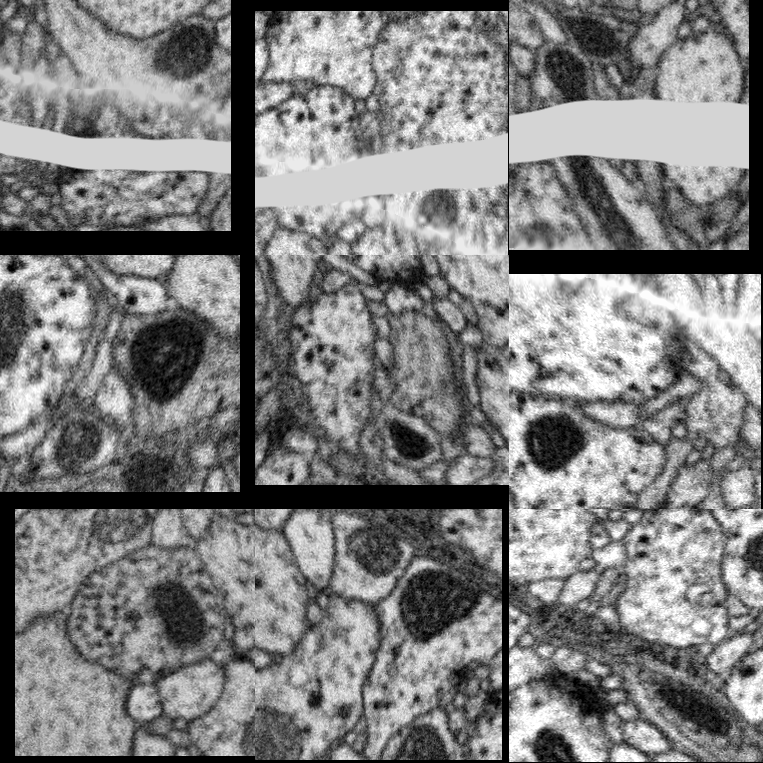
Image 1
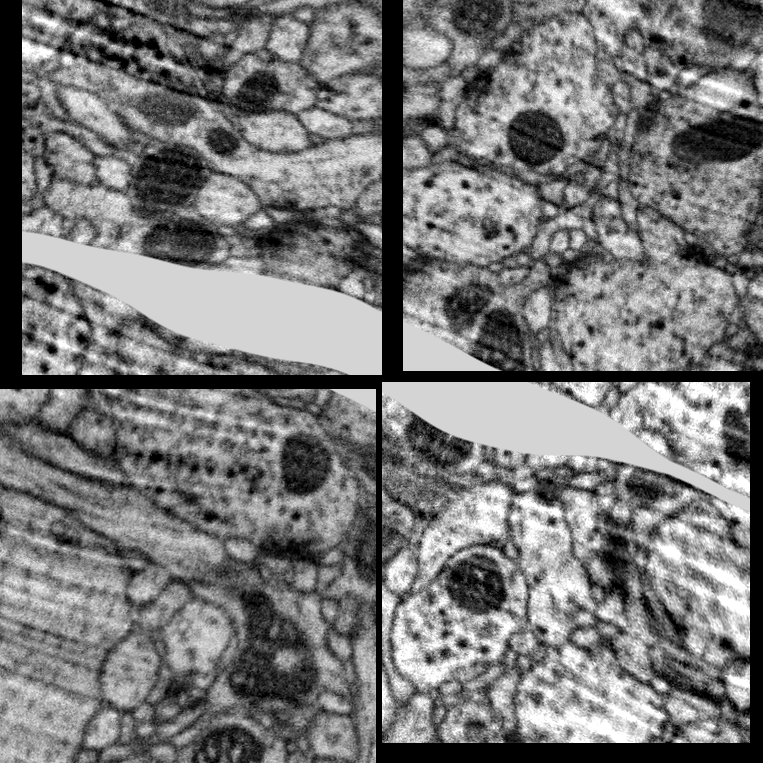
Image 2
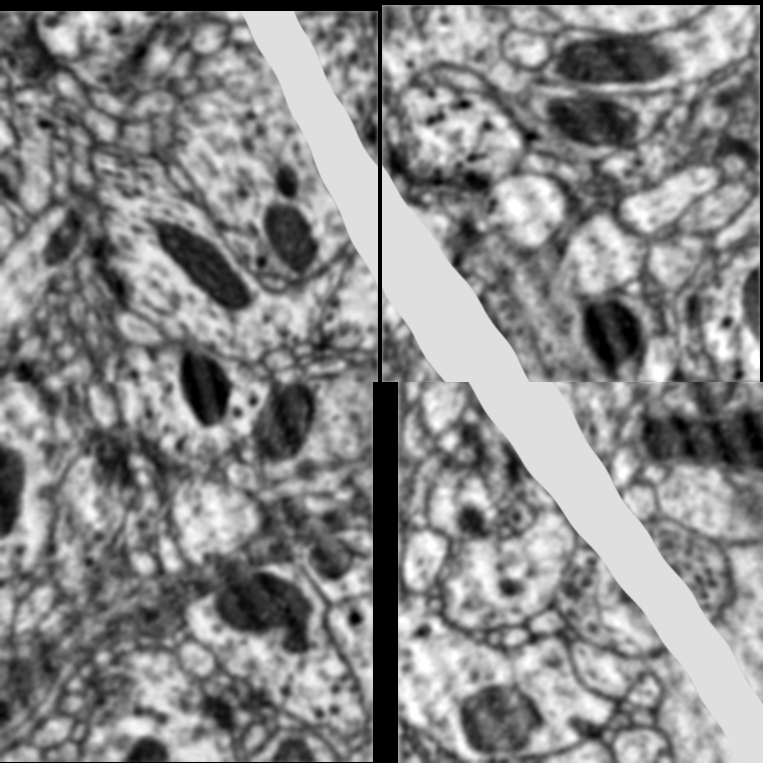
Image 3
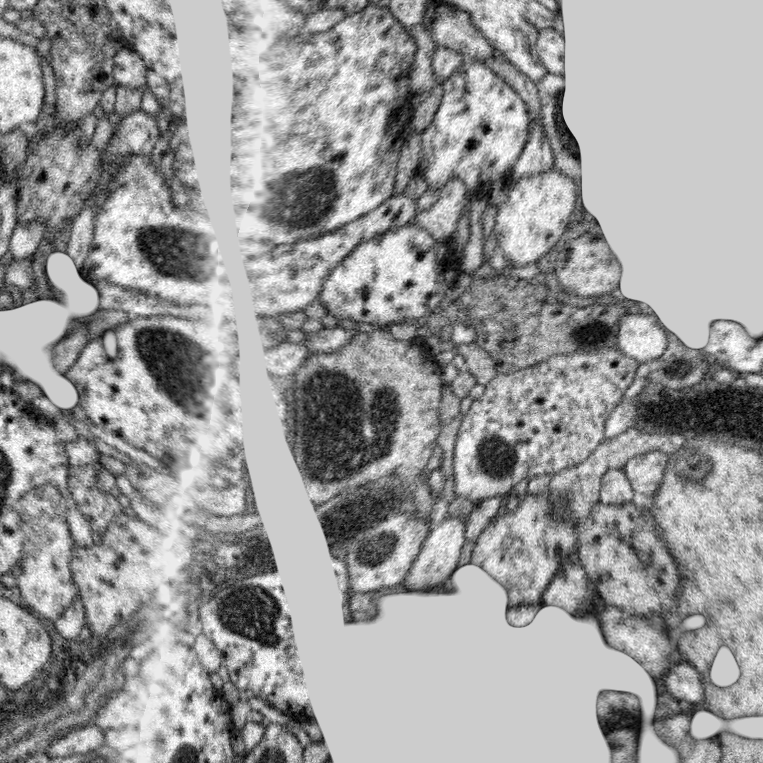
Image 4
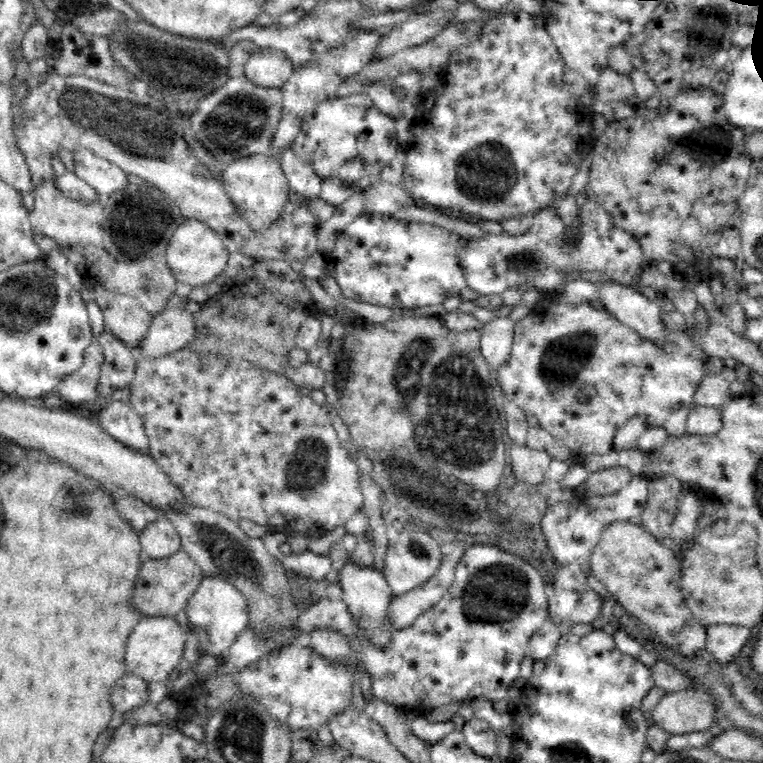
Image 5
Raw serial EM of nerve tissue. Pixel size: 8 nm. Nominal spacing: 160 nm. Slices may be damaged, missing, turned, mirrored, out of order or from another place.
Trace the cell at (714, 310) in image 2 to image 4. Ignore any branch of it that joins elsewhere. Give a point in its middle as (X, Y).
(151, 389)

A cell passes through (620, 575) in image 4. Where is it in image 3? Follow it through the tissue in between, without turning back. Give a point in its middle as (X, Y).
(622, 599)

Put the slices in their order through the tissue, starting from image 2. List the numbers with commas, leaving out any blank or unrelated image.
2, 5, 4, 3, 1

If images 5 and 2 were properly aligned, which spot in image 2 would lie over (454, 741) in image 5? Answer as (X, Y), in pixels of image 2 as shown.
(435, 731)

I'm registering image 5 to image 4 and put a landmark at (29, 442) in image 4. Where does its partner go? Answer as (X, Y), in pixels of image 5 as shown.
(714, 458)

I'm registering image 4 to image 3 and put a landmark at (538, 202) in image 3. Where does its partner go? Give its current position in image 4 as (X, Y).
(541, 233)

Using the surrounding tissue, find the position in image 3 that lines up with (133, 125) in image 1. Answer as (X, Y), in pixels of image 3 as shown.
(688, 129)

